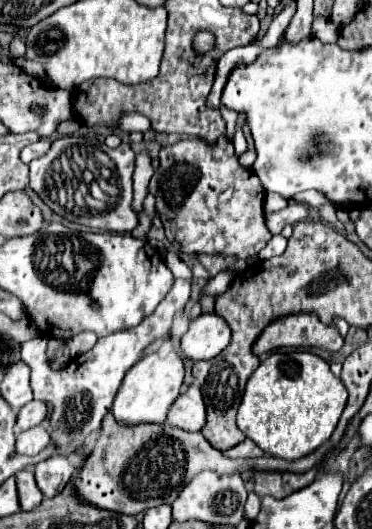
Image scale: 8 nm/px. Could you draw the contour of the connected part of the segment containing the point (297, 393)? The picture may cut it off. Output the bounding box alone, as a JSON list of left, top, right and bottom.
[236,351,346,461]

